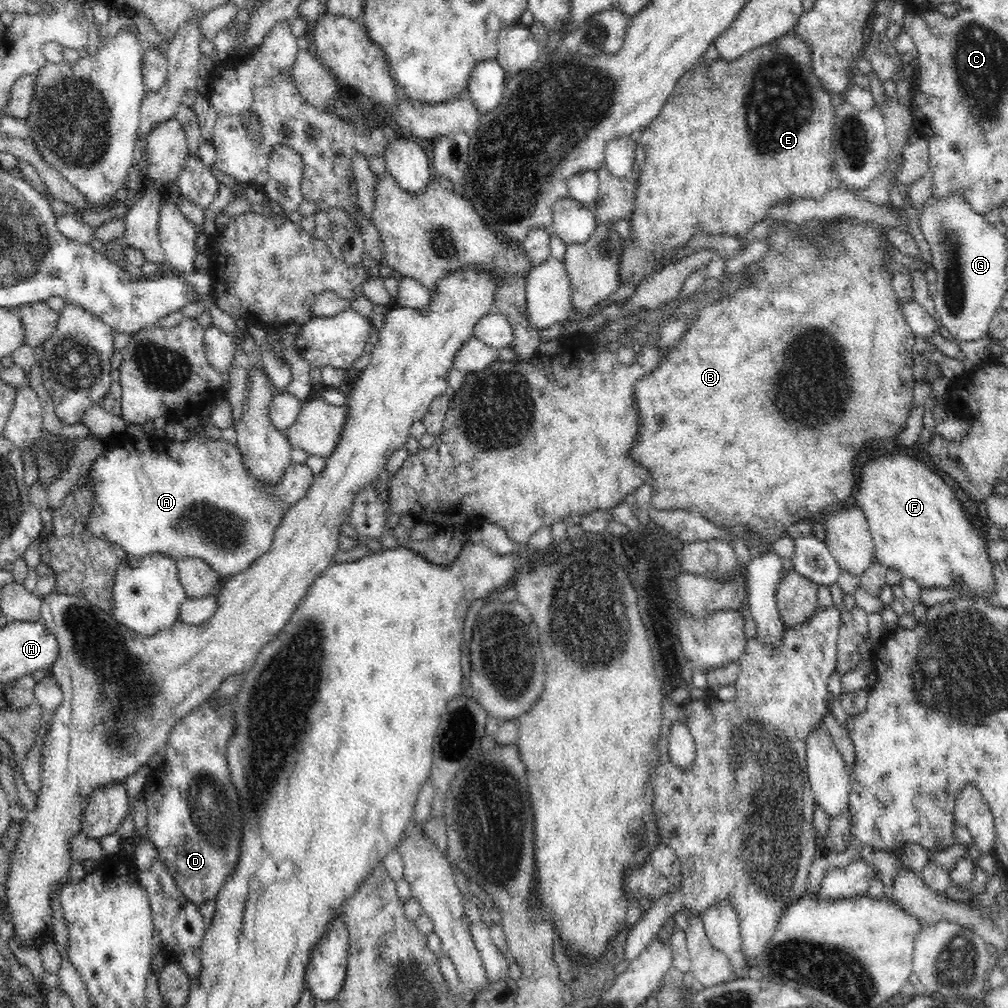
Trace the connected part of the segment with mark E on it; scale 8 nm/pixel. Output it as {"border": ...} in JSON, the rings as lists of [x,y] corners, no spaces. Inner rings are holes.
{"border":[[[791,32],[746,52],[736,60],[716,59],[716,62],[712,62],[708,68],[696,68],[696,70],[688,70],[688,72],[683,73],[673,90],[672,96],[668,97],[658,117],[637,133],[638,144],[643,147],[646,158],[641,166],[637,185],[635,185],[635,203],[631,214],[631,238],[630,240],[623,240],[623,251],[619,256],[619,262],[622,264],[619,280],[622,280],[623,284],[630,284],[635,288],[642,280],[648,278],[648,274],[662,270],[667,265],[666,260],[672,256],[672,250],[686,246],[692,240],[693,235],[744,237],[755,224],[766,219],[768,216],[766,212],[770,212],[772,206],[778,206],[778,204],[784,204],[784,202],[790,202],[796,198],[812,198],[814,200],[824,198],[824,194],[835,182],[831,140],[835,108],[838,101],[832,97],[832,93],[824,87],[822,80],[819,80],[818,75],[816,75],[814,63],[812,63],[812,54],[814,54],[814,47],[802,36],[799,36],[799,33]],[[696,225],[702,225],[704,232],[695,232]]]}

